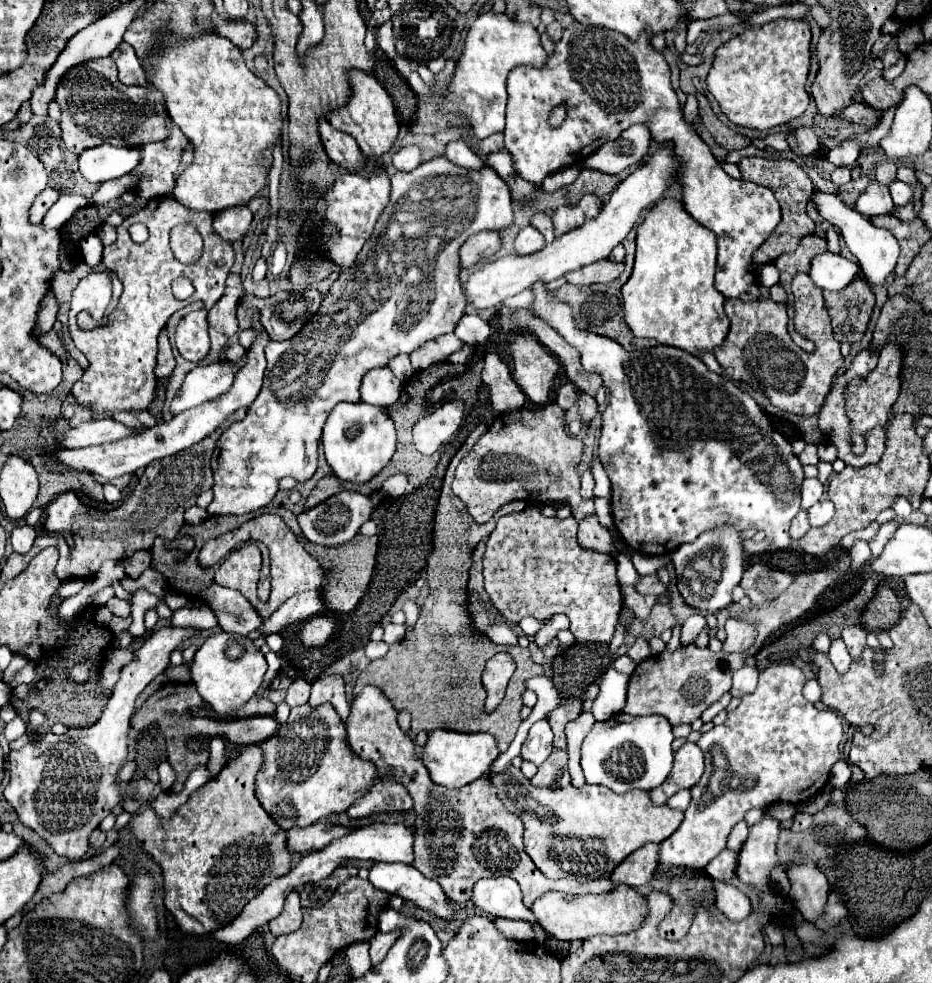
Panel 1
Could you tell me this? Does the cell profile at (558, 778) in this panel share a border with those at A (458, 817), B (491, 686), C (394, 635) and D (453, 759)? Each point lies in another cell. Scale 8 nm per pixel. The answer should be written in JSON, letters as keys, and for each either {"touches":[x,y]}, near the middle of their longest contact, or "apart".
{"A":"apart","B":"apart","C":"apart","D":"apart"}

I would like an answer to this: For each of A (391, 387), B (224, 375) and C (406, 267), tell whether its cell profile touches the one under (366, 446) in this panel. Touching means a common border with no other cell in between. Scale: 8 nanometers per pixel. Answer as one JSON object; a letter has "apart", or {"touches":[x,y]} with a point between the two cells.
{"A":{"touches":[372,405]},"B":"apart","C":{"touches":[331,411]}}

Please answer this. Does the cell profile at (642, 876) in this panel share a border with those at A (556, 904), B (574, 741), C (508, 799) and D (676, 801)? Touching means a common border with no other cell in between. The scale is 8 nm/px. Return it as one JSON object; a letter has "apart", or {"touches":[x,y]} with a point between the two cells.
{"A":{"touches":[624,883]},"B":"apart","C":{"touches":[634,851]},"D":"apart"}

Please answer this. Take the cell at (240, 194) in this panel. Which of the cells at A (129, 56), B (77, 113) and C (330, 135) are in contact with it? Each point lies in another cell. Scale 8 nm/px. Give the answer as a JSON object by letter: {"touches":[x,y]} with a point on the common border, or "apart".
{"A":{"touches":[145,70]},"B":{"touches":[161,95]},"C":"apart"}

